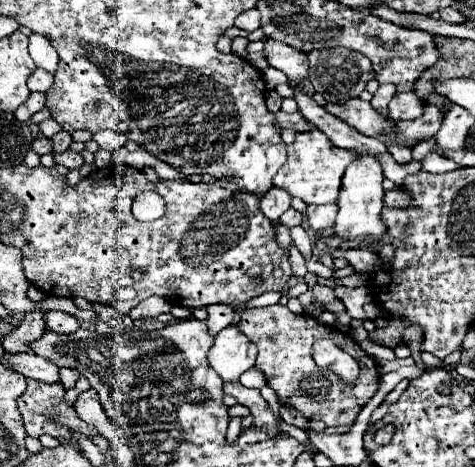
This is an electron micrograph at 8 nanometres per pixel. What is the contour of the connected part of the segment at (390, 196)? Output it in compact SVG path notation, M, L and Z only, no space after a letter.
M391 189L385 191L385 205L387 207L409 207L413 203L413 197L405 189Z

